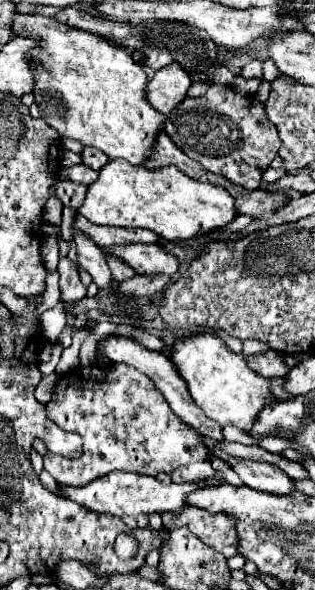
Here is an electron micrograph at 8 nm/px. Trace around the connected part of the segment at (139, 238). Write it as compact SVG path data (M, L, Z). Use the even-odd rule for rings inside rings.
M81 213L75 215L73 231L85 233L97 245L127 245L127 243L155 243L159 237L147 229L131 229L131 227L107 227L95 225L87 221Z

